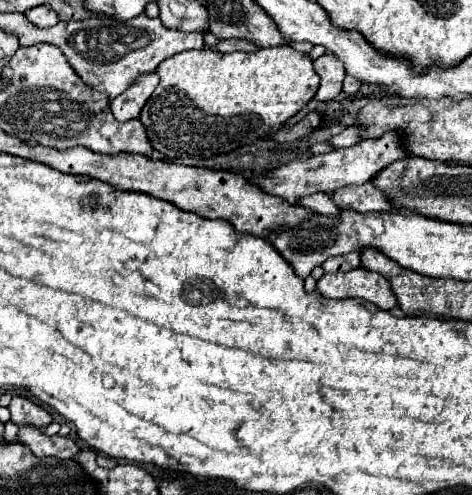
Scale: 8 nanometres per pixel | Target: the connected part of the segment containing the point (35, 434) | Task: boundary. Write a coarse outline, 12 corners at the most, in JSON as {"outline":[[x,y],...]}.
{"outline":[[21,424],[17,440],[35,456],[73,458],[79,446],[69,436],[47,436]]}

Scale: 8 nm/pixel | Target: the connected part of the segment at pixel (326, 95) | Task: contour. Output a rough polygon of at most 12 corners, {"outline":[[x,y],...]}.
{"outline":[[327,52],[313,62],[321,78],[315,98],[337,98],[345,78],[343,64]]}

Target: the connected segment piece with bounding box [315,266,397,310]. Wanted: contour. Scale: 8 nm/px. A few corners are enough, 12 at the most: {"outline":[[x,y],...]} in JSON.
{"outline":[[367,268],[323,274],[323,298],[361,298],[391,310],[397,298],[381,274]]}

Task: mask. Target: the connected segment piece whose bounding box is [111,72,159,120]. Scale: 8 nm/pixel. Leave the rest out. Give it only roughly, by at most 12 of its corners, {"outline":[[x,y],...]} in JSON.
{"outline":[[155,72],[141,74],[111,102],[117,120],[137,118],[159,84]]}

